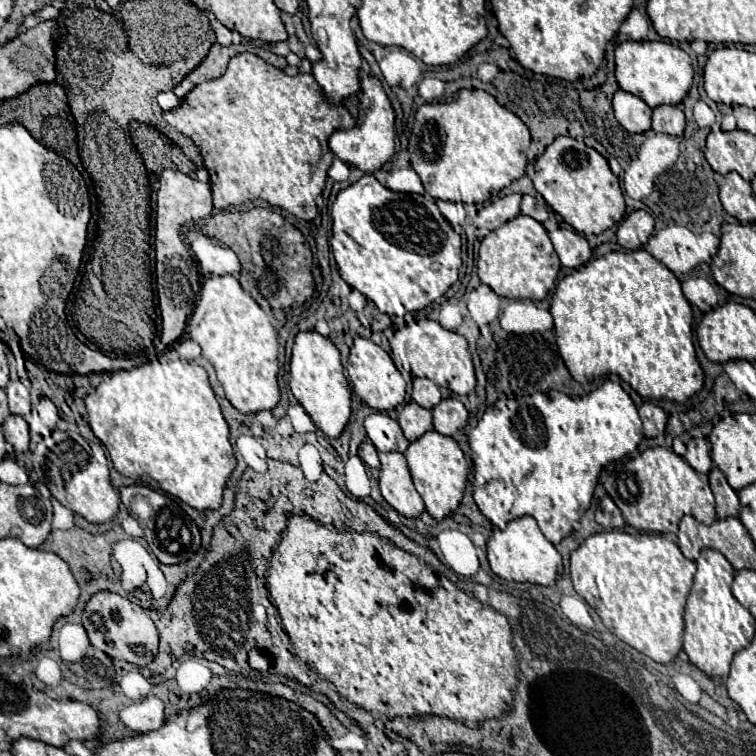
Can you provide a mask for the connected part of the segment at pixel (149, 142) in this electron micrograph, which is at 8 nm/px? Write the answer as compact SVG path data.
M132 123L130 137L136 149L142 153L144 165L152 181L158 179L164 169L180 169L182 173L194 173L196 165L182 153L182 149L146 123Z

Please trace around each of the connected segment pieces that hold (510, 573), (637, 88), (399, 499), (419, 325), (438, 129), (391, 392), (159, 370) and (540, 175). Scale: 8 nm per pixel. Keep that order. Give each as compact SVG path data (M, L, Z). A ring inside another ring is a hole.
M518 517L514 521L508 523L508 529L500 531L494 529L494 535L488 539L488 561L490 561L490 569L506 581L526 581L526 583L536 583L536 585L554 585L558 575L562 573L562 557L556 551L556 547L542 535L538 523L534 517Z
M624 41L616 47L616 81L620 89L646 101L650 109L660 105L680 105L692 87L694 69L690 57L664 41Z
M378 453L380 455L380 493L388 505L392 505L404 517L420 517L424 501L418 495L406 459L402 453Z
M418 319L414 325L408 325L400 331L396 331L394 337L390 339L390 347L392 347L392 351L400 351L404 347L406 359L408 359L408 365L410 365L414 377L426 377L440 387L448 387L456 395L468 395L474 391L476 375L474 375L472 355L468 351L466 339L462 335L440 327L438 321Z
M460 91L452 103L426 103L416 111L410 135L410 163L432 199L484 203L526 171L528 127L484 91Z
M354 337L354 345L350 347L350 357L348 357L346 369L348 369L348 379L350 379L354 393L368 407L372 407L376 411L390 411L390 409L396 409L398 405L404 403L406 381L402 379L400 371L396 369L394 361L390 359L390 355L382 347L372 343L370 339Z
M170 361L166 367L162 363L144 363L142 367L134 367L130 371L116 371L116 372L99 372L91 373L85 376L85 383L89 386L84 391L84 402L86 410L88 412L88 423L94 431L94 435L102 441L102 445L106 447L106 451L110 453L110 459L116 467L118 473L134 479L134 481L142 481L142 483L150 483L150 479L154 479L158 483L158 487L162 491L168 491L170 495L176 495L178 499L182 499L184 503L188 503L190 507L194 509L220 509L222 505L222 491L226 487L226 481L228 477L232 475L234 467L236 467L236 457L234 457L234 451L232 451L232 445L230 445L230 429L228 429L228 423L220 411L220 405L216 401L216 395L208 383L208 373L196 365L196 363L188 363L188 361Z
M556 137L536 161L536 191L562 219L582 235L600 235L624 219L624 195L608 161L592 147L572 137Z

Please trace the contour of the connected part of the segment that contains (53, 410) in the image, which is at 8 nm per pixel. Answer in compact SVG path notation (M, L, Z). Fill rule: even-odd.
M42 399L36 408L42 420L42 431L37 434L39 434L42 439L46 439L46 437L56 429L57 421L60 418L59 412L50 399Z

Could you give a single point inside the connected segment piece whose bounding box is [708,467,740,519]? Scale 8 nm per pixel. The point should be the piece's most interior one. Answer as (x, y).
(727, 505)

